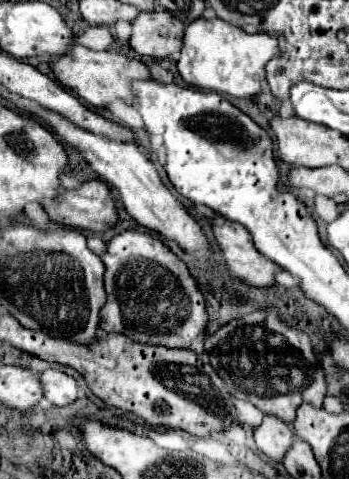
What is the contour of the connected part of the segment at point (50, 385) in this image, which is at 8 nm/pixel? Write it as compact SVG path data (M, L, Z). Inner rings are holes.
M46 369L40 375L40 385L42 385L44 397L56 407L68 405L68 403L76 401L76 397L78 397L78 383L74 381L74 377L66 375L64 371L58 371L58 369Z

